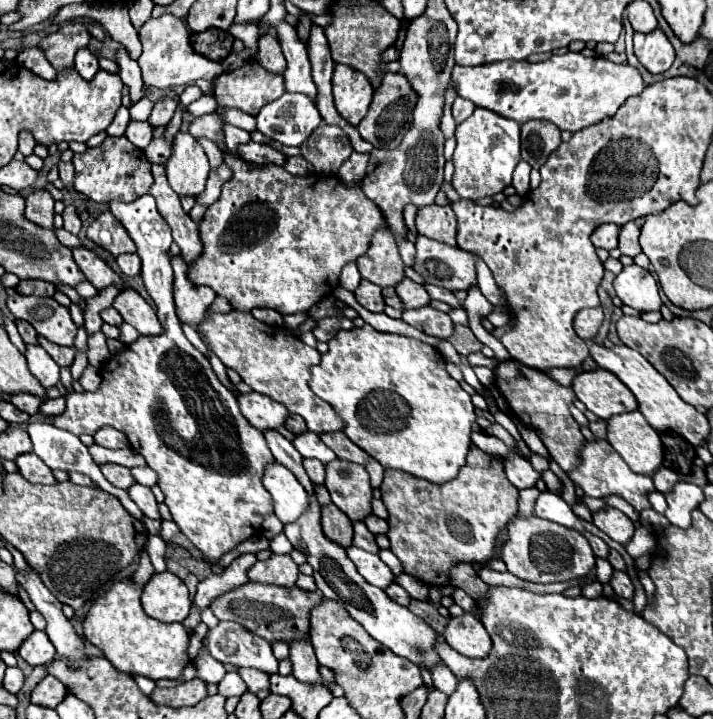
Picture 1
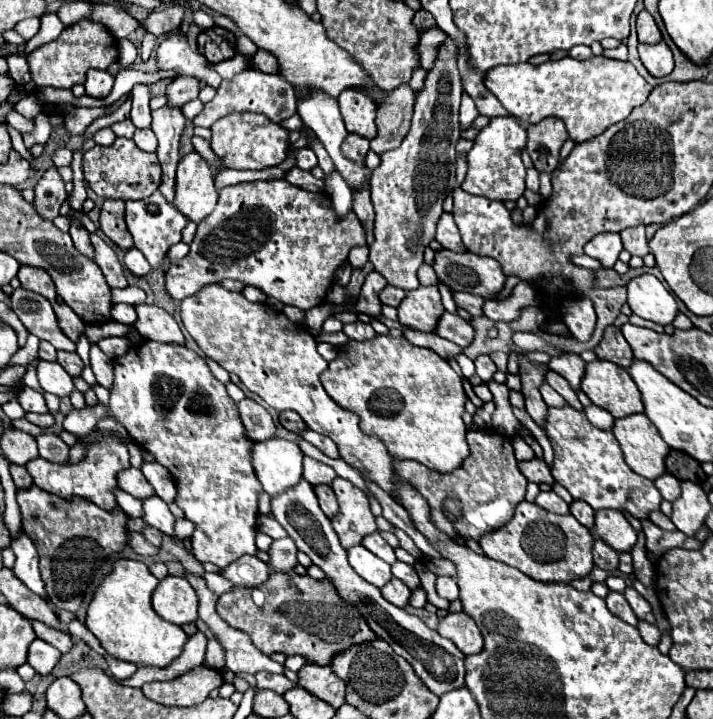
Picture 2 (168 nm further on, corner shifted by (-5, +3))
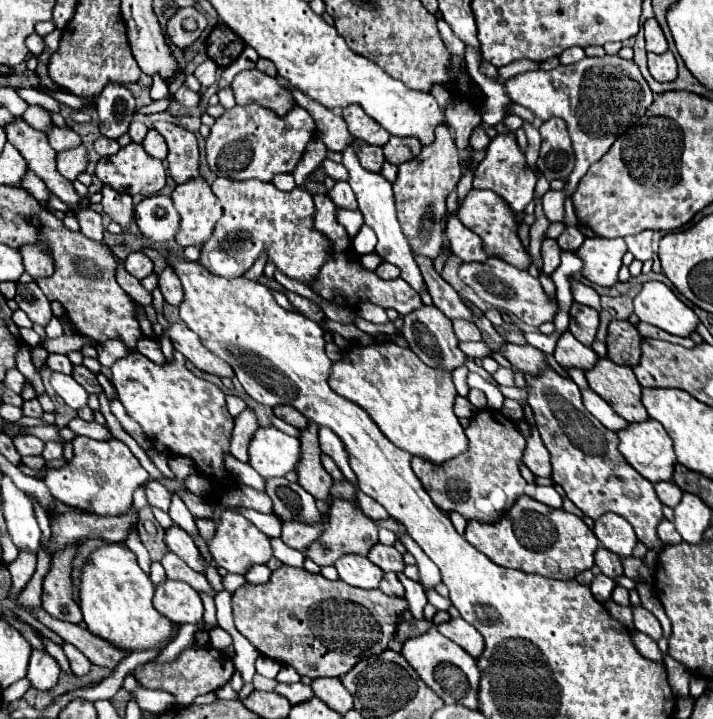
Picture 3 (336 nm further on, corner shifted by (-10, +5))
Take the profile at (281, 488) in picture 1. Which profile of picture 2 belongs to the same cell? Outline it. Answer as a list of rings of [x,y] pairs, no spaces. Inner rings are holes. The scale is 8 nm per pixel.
[[[271,437],[253,443],[253,469],[269,495],[287,491],[301,481],[301,461],[303,453],[297,443]]]

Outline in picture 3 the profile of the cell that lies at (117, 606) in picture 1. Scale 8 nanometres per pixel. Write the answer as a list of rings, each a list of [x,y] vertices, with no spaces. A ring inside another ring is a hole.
[[[104,545],[90,555],[80,585],[80,609],[90,633],[110,641],[122,651],[148,651],[166,645],[174,637],[174,623],[152,605],[154,583],[138,565],[136,555],[118,545]]]

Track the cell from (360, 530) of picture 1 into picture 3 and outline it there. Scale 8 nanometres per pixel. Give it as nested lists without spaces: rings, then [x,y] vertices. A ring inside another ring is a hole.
[[[376,543],[370,553],[368,553],[368,559],[378,565],[380,569],[386,569],[386,571],[394,571],[394,573],[400,573],[404,569],[404,559],[402,555],[390,547],[390,545],[382,545],[382,543]]]

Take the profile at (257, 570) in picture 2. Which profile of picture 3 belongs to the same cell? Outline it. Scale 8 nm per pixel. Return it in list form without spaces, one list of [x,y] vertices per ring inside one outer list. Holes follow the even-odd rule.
[[[250,565],[244,577],[248,583],[266,583],[270,579],[270,573],[272,571],[266,565]]]

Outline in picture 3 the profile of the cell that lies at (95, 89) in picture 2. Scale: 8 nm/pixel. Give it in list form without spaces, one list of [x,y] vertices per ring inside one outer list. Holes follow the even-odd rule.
[[[106,85],[106,89],[102,89],[102,93],[96,97],[102,135],[116,139],[126,133],[134,107],[134,95],[124,85]]]

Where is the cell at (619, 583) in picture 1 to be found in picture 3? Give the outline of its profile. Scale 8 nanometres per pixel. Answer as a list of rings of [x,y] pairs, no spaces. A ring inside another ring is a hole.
[[[638,605],[638,607],[632,607],[632,613],[634,613],[634,625],[636,625],[638,631],[650,635],[656,641],[662,637],[660,621],[648,609],[644,609],[642,605]]]

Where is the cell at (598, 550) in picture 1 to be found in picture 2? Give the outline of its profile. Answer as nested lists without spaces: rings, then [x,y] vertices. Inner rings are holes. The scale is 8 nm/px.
[[[597,539],[595,541],[595,547],[593,547],[593,563],[599,569],[615,571],[617,565],[619,565],[619,555],[617,555],[617,551],[609,549],[607,543],[603,543],[601,539]]]

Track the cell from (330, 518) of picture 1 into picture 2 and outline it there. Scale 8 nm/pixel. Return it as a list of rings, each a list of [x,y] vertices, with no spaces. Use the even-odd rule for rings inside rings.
[[[313,485],[313,491],[315,491],[317,499],[319,499],[319,505],[321,505],[323,513],[327,517],[335,515],[337,513],[337,499],[333,495],[333,489],[329,485]]]

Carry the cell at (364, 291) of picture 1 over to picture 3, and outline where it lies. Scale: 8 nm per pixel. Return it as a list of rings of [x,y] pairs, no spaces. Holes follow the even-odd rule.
[[[380,263],[374,273],[380,279],[396,279],[396,277],[400,277],[400,269],[396,265],[392,265],[392,263]]]

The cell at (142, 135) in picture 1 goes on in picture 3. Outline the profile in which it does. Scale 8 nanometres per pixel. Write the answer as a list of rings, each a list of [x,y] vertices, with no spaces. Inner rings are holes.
[[[150,129],[148,135],[144,137],[142,145],[144,145],[144,149],[146,149],[148,155],[152,155],[152,157],[156,157],[160,161],[166,159],[166,141],[162,141],[162,135],[158,131]]]

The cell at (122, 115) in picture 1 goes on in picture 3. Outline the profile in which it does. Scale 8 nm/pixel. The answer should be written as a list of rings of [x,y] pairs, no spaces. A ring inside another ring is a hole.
[[[132,121],[130,129],[128,129],[128,135],[132,137],[134,143],[142,143],[142,139],[146,137],[146,131],[148,131],[148,127],[146,127],[144,123],[140,123],[140,121]]]

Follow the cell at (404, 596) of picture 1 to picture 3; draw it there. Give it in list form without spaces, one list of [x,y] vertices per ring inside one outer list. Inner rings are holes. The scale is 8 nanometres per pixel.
[[[384,573],[380,581],[380,591],[384,591],[390,597],[404,597],[404,585],[398,581],[396,573]]]

